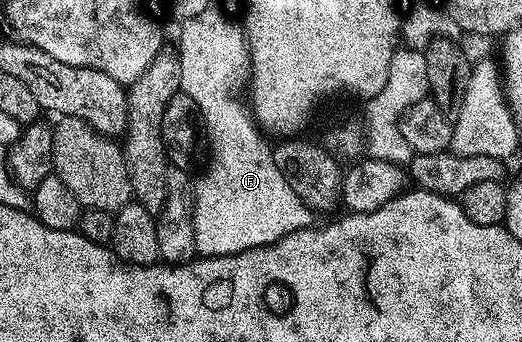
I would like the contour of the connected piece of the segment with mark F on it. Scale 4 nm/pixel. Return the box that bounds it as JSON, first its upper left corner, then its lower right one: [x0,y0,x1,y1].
[193,103,315,257]

